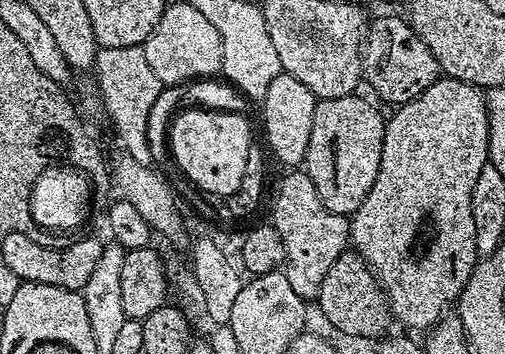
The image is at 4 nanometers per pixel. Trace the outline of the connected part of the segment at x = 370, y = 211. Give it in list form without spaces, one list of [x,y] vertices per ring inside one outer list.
[[[442,76],[431,87],[427,87],[427,91],[423,91],[423,95],[419,95],[414,101],[407,102],[406,105],[394,108],[392,110],[393,118],[390,116],[385,122],[385,138],[383,139],[383,155],[381,156],[381,162],[379,163],[379,175],[375,175],[375,183],[371,187],[371,191],[367,191],[367,199],[363,199],[363,203],[355,210],[351,215],[349,223],[349,239],[352,248],[360,255],[365,262],[368,263],[370,269],[373,270],[373,274],[377,276],[378,281],[381,283],[382,289],[385,291],[385,298],[389,300],[389,312],[394,318],[397,317],[406,325],[409,329],[422,329],[422,331],[428,331],[446,316],[450,312],[449,304],[460,302],[461,292],[467,287],[467,279],[471,279],[473,269],[477,266],[479,260],[477,256],[477,248],[475,247],[475,219],[471,219],[471,191],[475,191],[475,183],[479,180],[479,171],[483,171],[483,167],[489,164],[489,106],[487,104],[487,97],[482,90],[478,89],[475,85],[468,85],[463,83],[459,79],[454,77]]]

